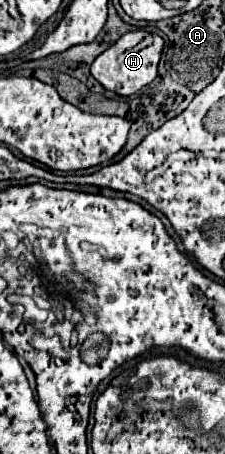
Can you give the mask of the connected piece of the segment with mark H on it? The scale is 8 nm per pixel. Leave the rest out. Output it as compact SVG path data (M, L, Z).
M134 31L134 33L126 33L122 35L112 47L108 47L104 53L100 53L96 57L96 61L92 63L92 75L94 79L106 89L106 91L114 91L118 95L134 95L136 91L140 91L142 87L146 87L148 83L152 83L158 75L158 61L162 57L162 37L154 35L154 33L146 33L146 31Z

